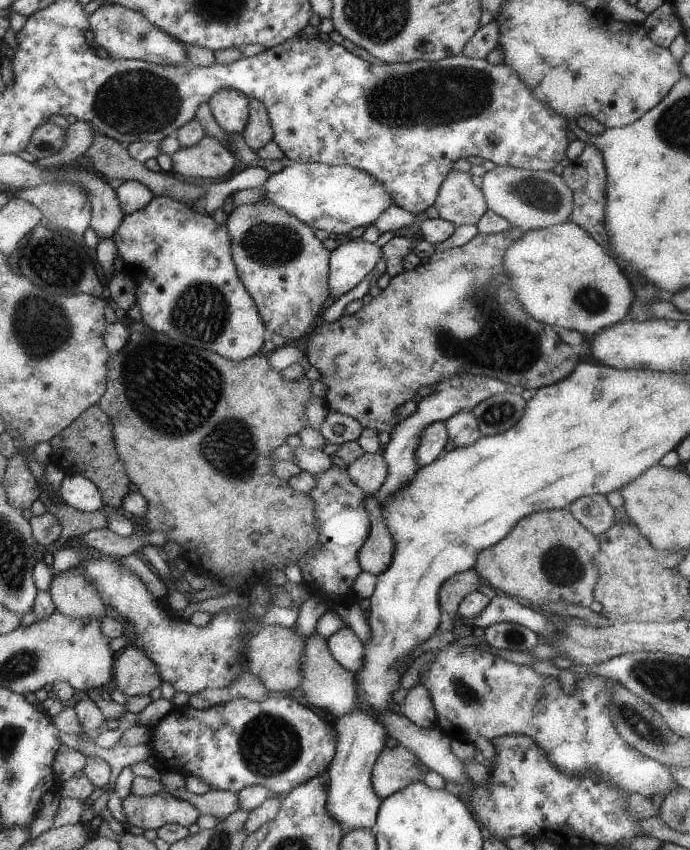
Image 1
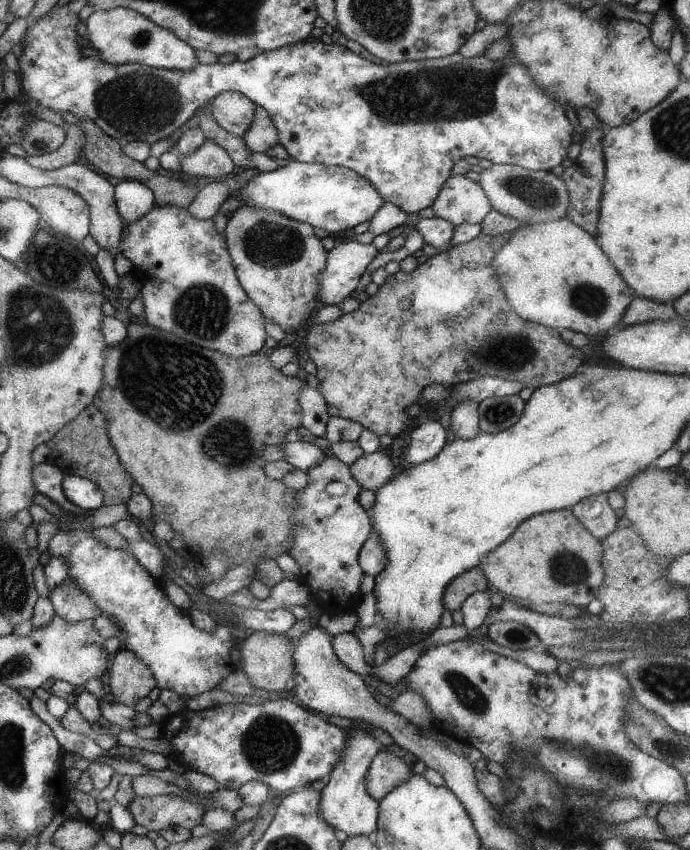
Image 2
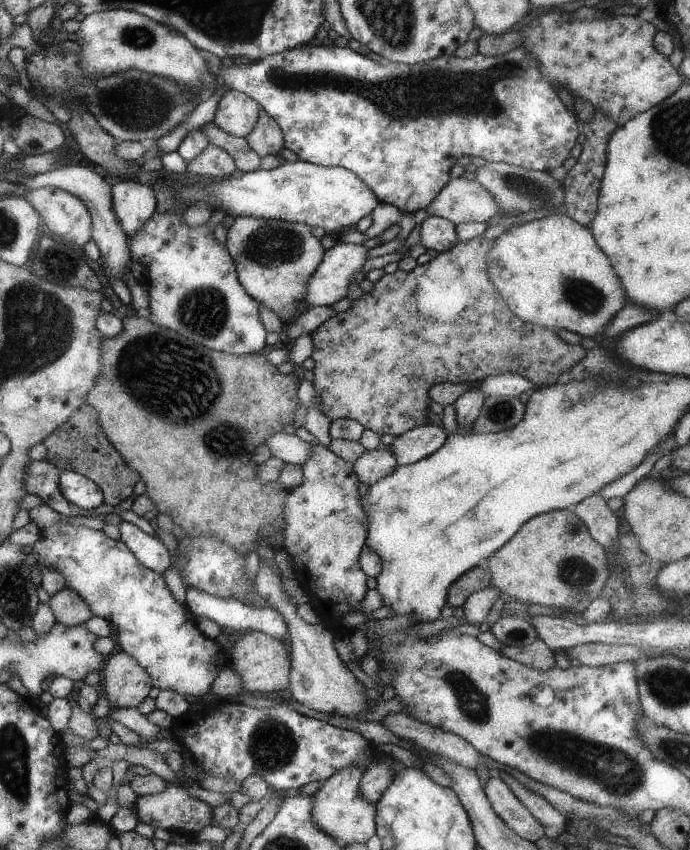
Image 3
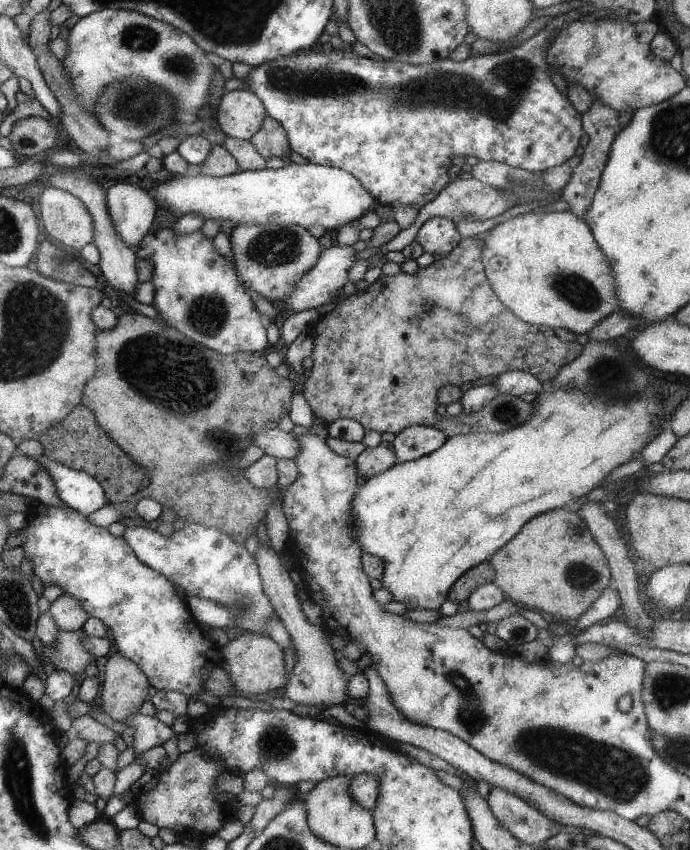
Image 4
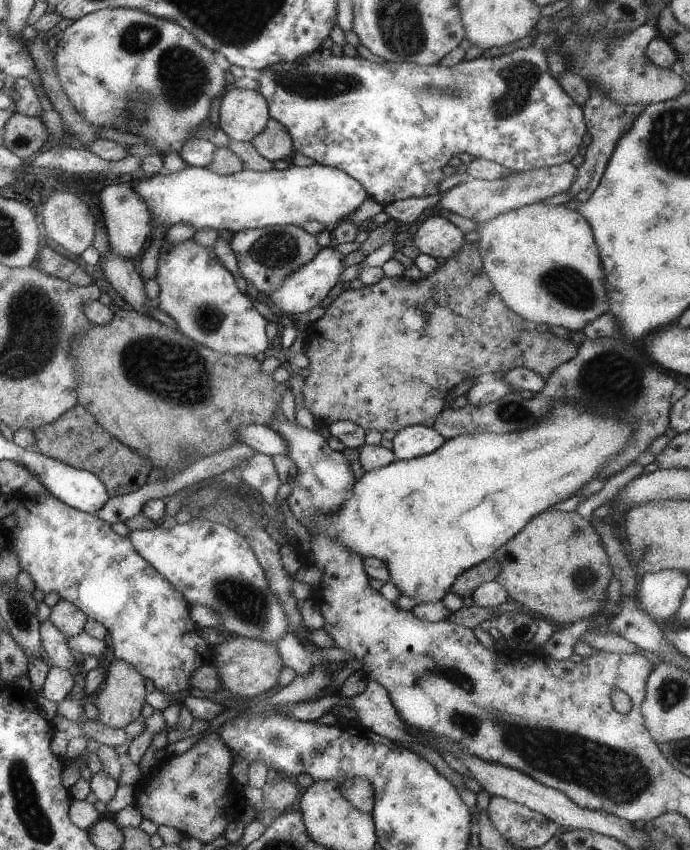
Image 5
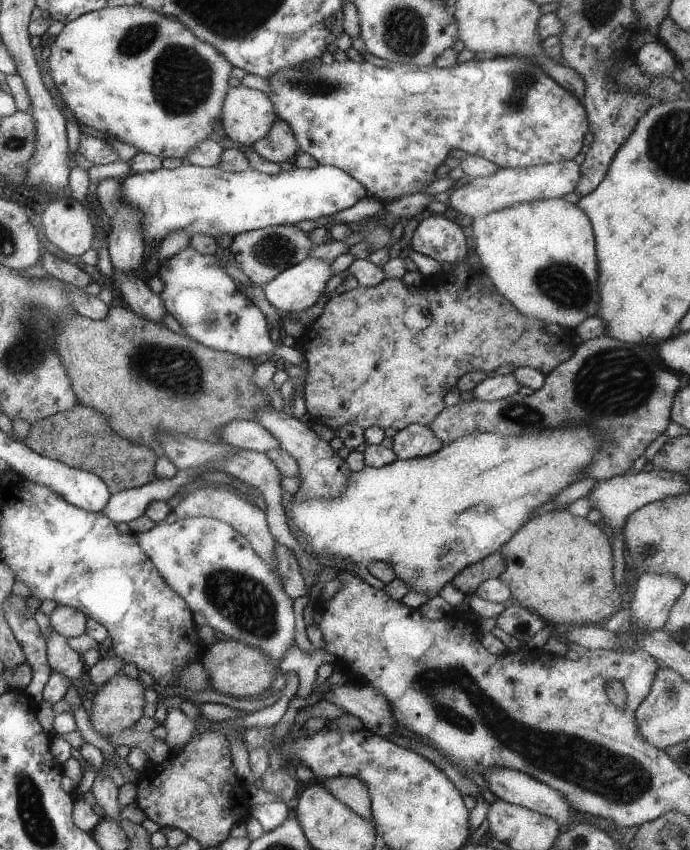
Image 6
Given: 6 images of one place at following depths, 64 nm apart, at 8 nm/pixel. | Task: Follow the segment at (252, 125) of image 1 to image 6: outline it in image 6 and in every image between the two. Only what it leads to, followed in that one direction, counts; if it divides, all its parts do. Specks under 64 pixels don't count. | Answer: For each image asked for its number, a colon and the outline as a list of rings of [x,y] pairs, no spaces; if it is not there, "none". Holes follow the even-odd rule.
2: [[[261,106],[255,108],[255,120],[251,122],[251,128],[241,136],[251,150],[251,154],[267,154],[273,146],[279,144],[279,130],[275,128],[275,122],[263,110]]]
3: [[[265,112],[259,114],[259,122],[255,130],[251,130],[251,134],[245,140],[249,142],[251,150],[255,150],[261,158],[269,154],[279,156],[281,150],[285,148],[285,136],[279,122],[275,122],[275,118],[271,118]]]
4: [[[267,116],[263,122],[263,128],[249,140],[255,150],[263,156],[263,160],[269,158],[281,158],[285,152],[289,152],[289,144],[287,144],[287,130],[283,128],[281,122],[277,122],[275,118]]]
5: [[[269,120],[263,134],[259,134],[257,138],[251,140],[251,144],[259,152],[259,156],[267,158],[269,162],[287,158],[291,154],[291,142],[293,142],[293,138],[291,138],[289,130],[283,126],[283,122],[277,122],[277,120]]]
6: [[[277,118],[275,124],[271,126],[271,132],[259,142],[255,142],[251,150],[273,164],[281,164],[283,160],[289,160],[297,152],[297,144],[299,140],[295,138],[295,132],[291,130],[289,122]]]

